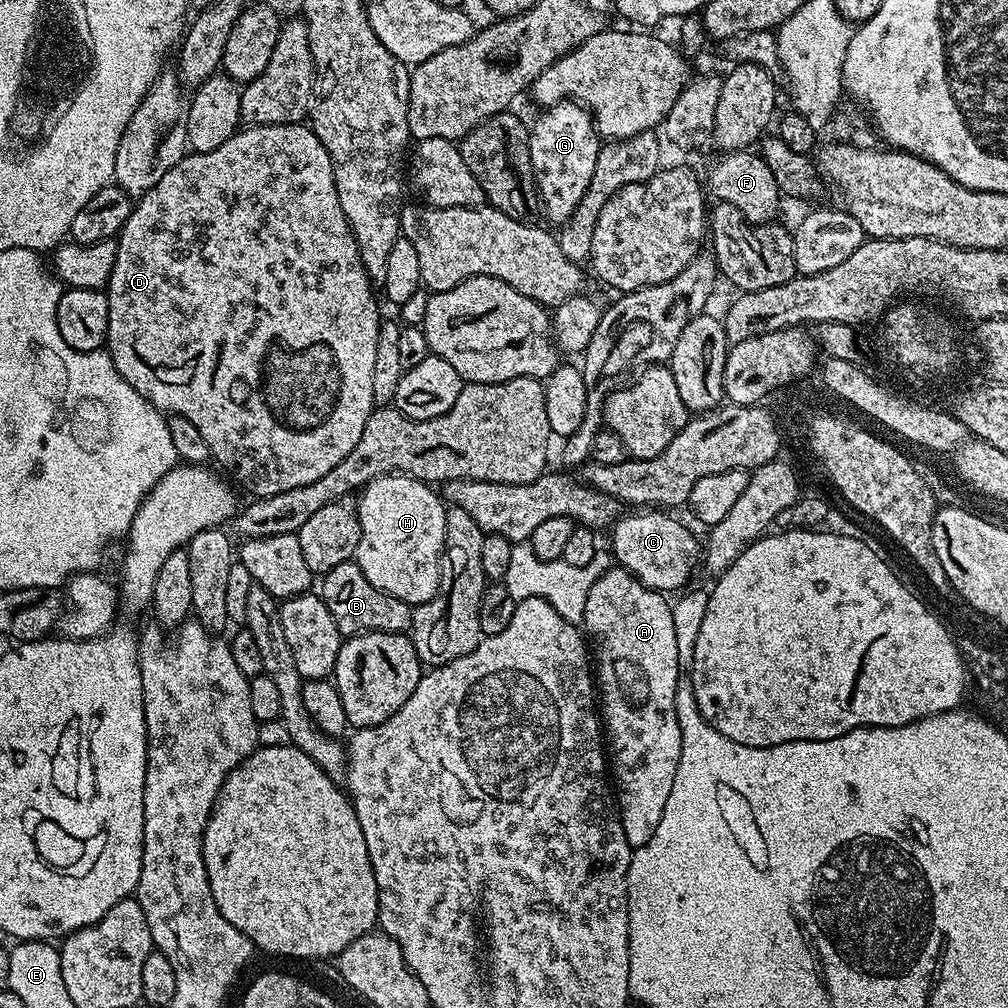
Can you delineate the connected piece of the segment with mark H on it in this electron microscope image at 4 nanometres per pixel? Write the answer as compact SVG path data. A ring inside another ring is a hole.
M379 476L364 485L359 493L360 504L358 500L355 505L360 519L360 537L354 557L356 565L360 567L362 574L366 574L370 586L394 598L402 598L402 602L413 606L434 598L440 581L440 556L444 553L448 508L441 493L432 488L435 487L431 483L416 480L413 476Z

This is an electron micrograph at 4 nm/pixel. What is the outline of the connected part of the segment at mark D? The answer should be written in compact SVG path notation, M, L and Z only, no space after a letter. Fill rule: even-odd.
M307 123L299 124L279 124L278 126L244 126L239 130L233 131L232 136L228 137L222 145L210 153L200 153L193 151L166 171L157 184L145 192L145 194L135 201L130 218L120 228L120 235L115 237L116 257L114 258L114 270L108 279L106 295L108 297L108 338L106 349L117 368L118 374L122 376L143 398L148 399L160 413L171 414L186 418L186 422L194 425L194 430L202 434L206 446L210 446L212 451L211 459L217 460L238 483L244 488L252 491L253 497L273 496L282 494L286 490L294 490L294 486L307 486L310 482L318 482L322 474L334 470L350 450L358 443L358 438L362 438L362 430L366 430L366 422L374 410L374 357L378 351L378 330L382 323L380 308L376 305L374 285L371 278L366 274L362 266L362 258L358 254L356 240L352 232L348 229L348 220L342 214L342 206L338 202L336 193L336 179L332 177L332 164L326 154L326 146L318 142L318 138L312 132Z

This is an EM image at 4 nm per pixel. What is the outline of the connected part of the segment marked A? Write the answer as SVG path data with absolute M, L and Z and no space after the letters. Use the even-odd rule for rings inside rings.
M613 566L590 587L582 621L583 631L594 649L598 700L602 705L602 724L610 749L610 772L615 780L614 796L618 801L626 842L633 850L646 846L654 830L658 830L662 810L666 810L666 798L670 798L670 790L674 787L674 774L678 774L678 758L682 754L682 730L676 717L676 687L682 675L682 665L678 658L678 638L674 634L672 604L664 600L667 599L661 593L648 588L625 568Z

